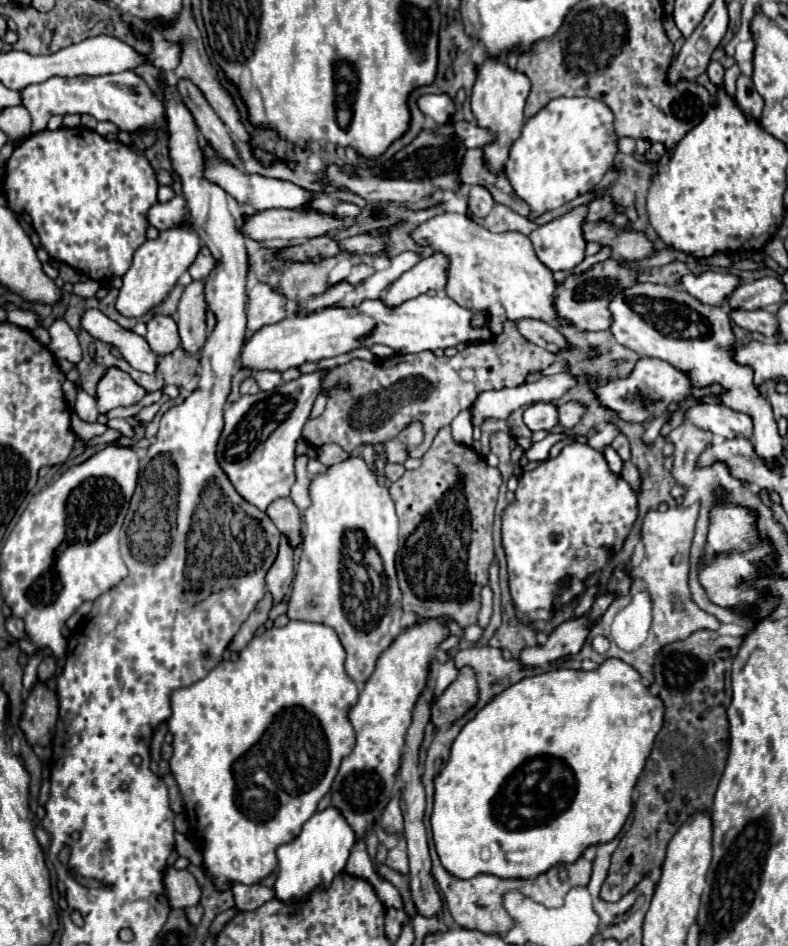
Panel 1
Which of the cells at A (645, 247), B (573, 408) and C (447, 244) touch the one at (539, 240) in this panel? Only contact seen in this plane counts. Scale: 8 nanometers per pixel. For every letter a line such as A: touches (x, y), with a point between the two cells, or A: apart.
A: touches (583, 232)
B: apart
C: touches (536, 254)

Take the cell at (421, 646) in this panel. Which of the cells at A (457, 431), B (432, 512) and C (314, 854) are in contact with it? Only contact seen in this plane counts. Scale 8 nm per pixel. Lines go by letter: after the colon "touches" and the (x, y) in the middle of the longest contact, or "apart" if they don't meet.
A: apart
B: touches (434, 616)
C: touches (350, 827)

